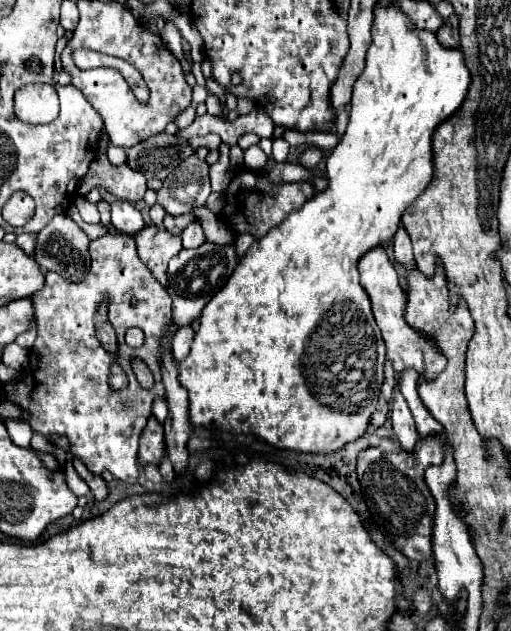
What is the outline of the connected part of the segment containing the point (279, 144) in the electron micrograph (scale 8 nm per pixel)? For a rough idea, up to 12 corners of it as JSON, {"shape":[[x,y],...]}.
{"shape":[[283,138],[273,140],[273,158],[285,162],[289,144]]}

